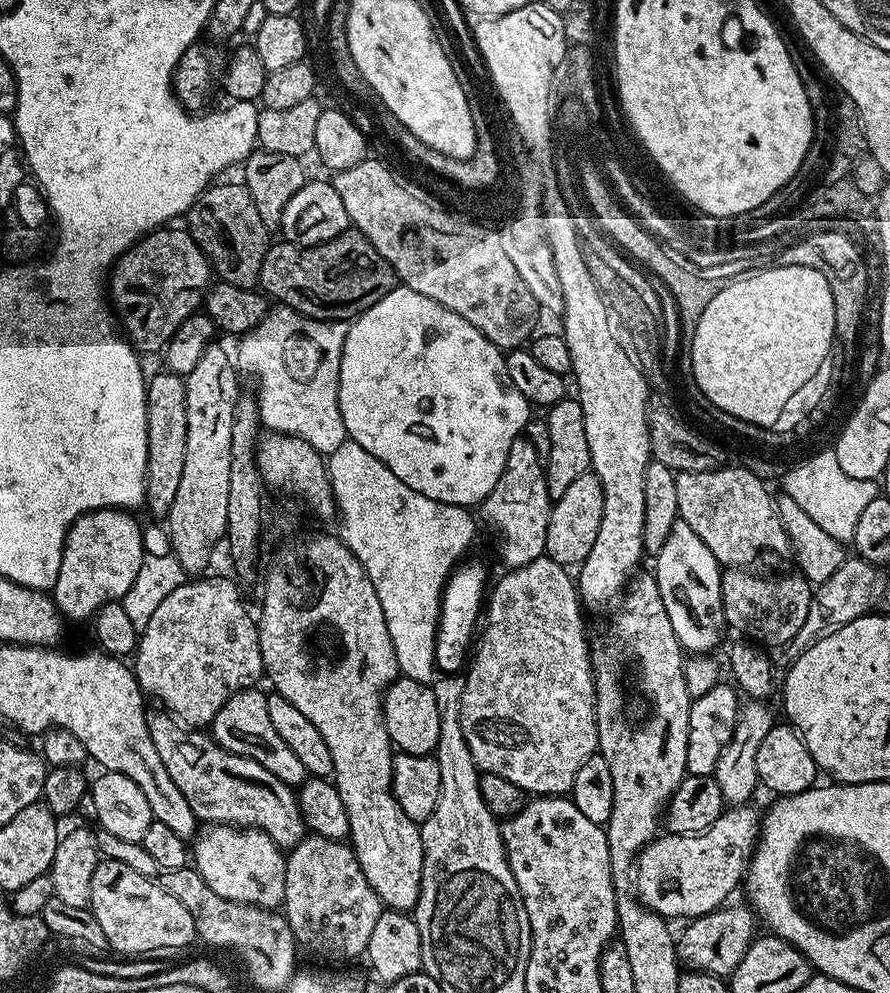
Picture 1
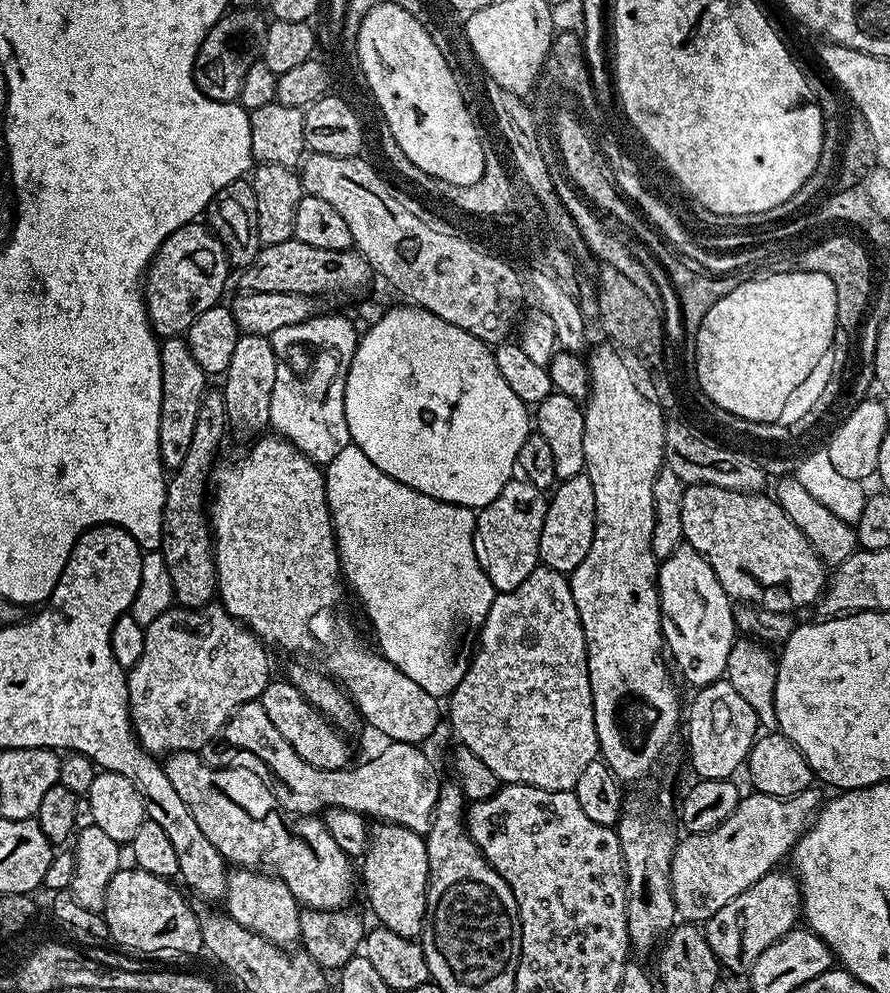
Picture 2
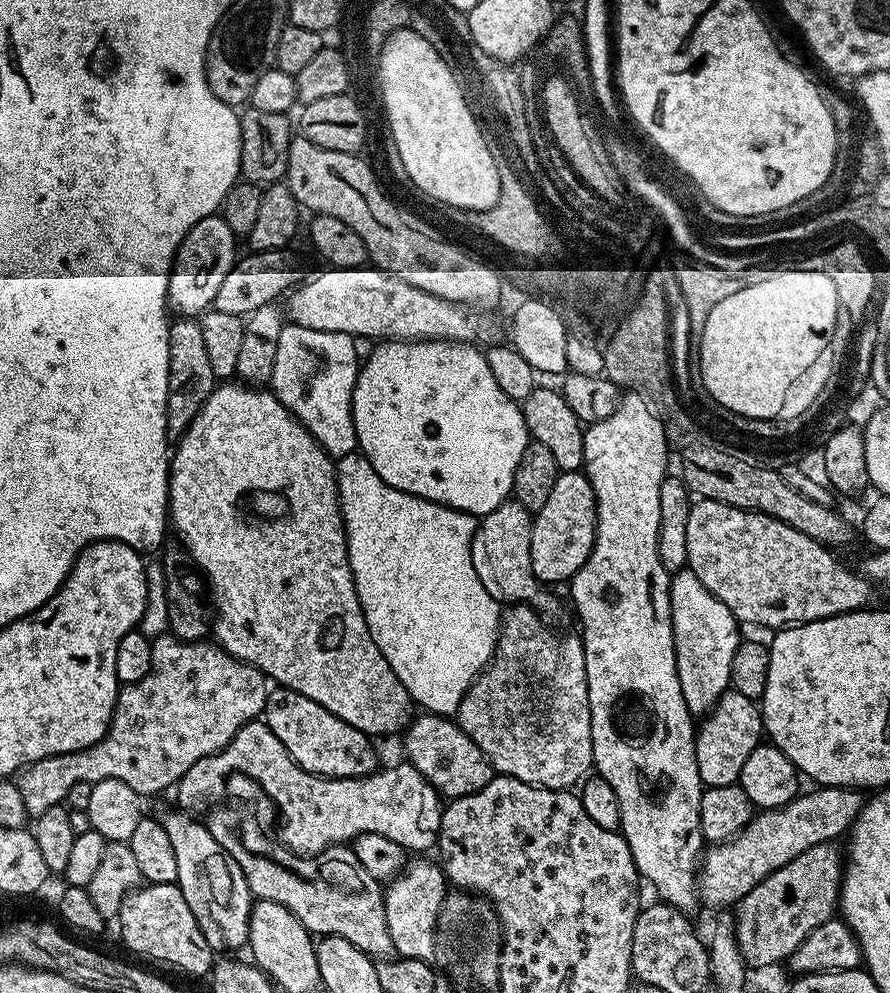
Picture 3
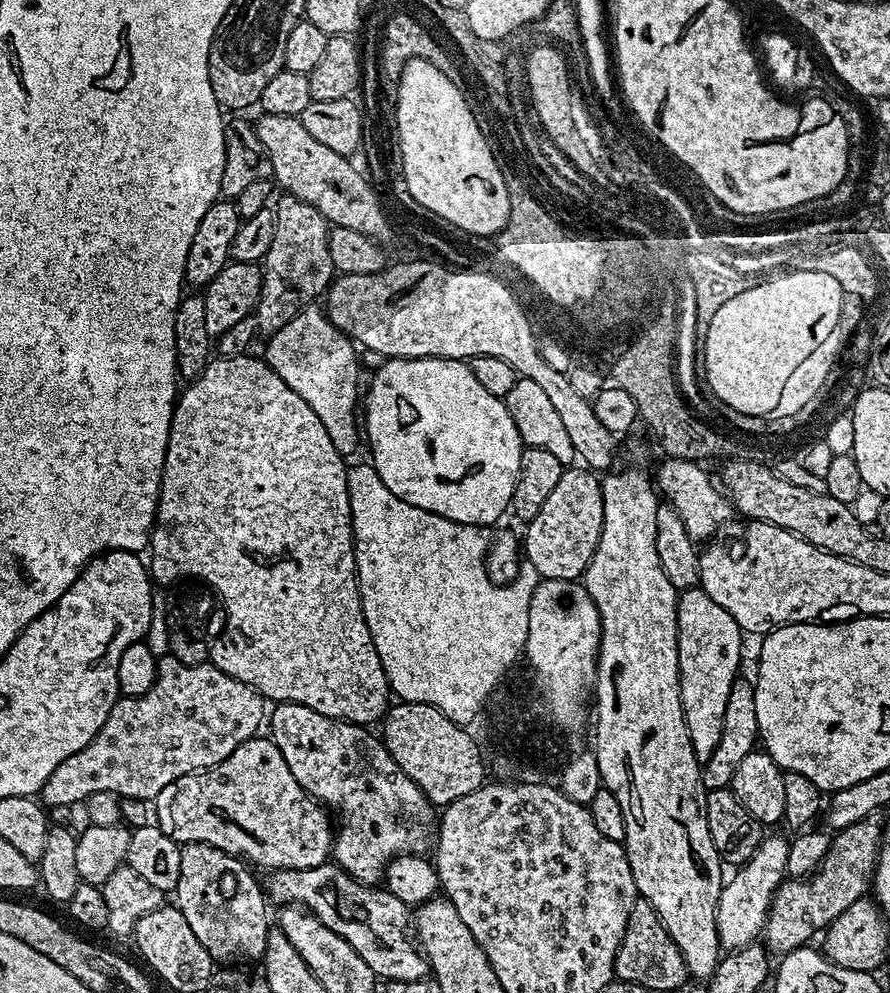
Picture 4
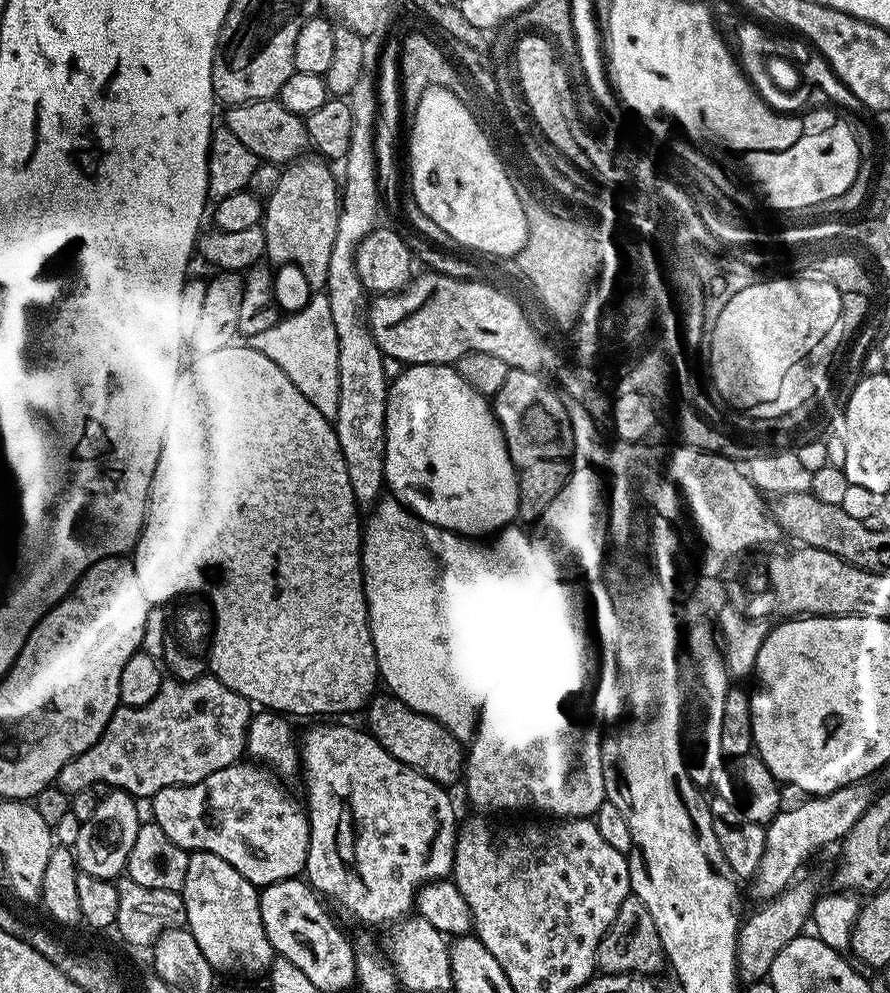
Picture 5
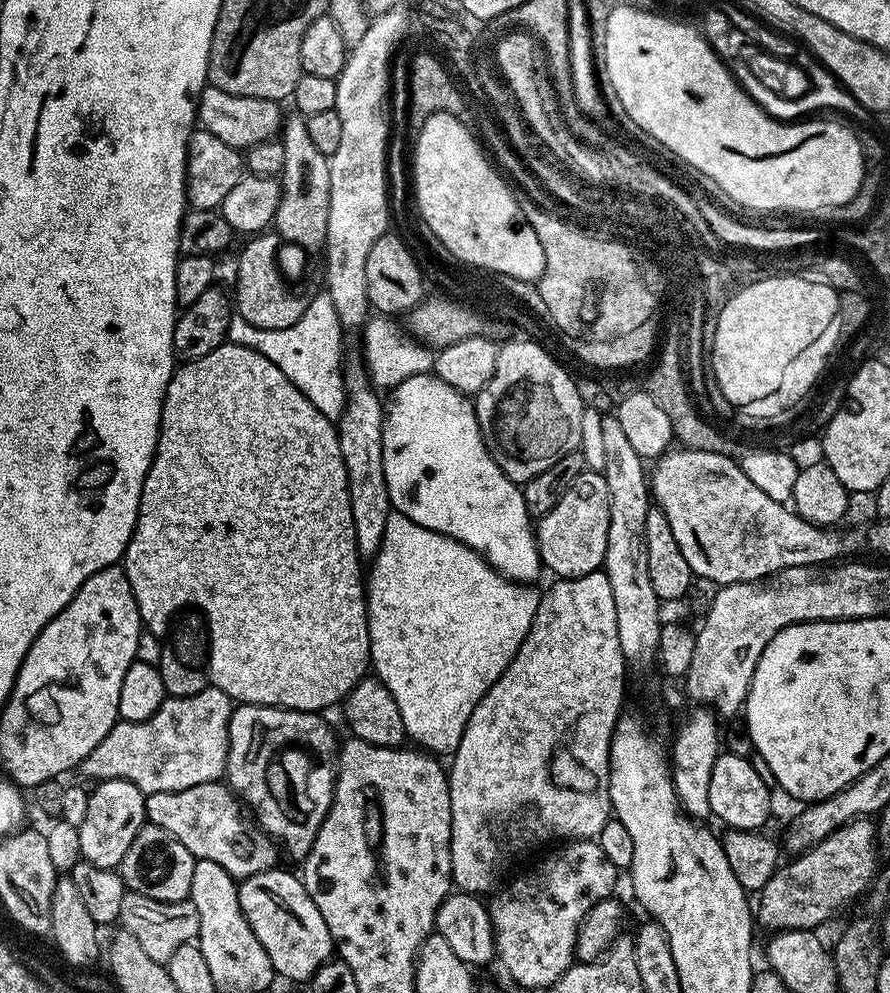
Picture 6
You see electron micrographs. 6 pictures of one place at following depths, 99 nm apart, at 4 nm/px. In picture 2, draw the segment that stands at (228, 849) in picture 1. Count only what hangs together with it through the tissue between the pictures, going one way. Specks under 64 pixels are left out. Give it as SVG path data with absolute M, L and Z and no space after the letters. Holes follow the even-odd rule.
M243 866L229 871L226 891L227 915L231 916L234 922L238 922L238 926L246 926L246 930L266 938L279 948L295 949L301 943L299 918L302 906L282 881L259 874L264 875Z

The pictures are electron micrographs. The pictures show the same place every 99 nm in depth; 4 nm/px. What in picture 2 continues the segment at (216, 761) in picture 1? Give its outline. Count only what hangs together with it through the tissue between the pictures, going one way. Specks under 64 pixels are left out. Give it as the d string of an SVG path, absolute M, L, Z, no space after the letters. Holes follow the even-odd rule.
M199 751L174 752L167 757L168 761L166 760L162 767L166 770L170 783L174 785L174 791L181 796L182 802L186 802L186 810L194 814L194 822L198 822L202 834L206 834L206 838L214 842L214 846L225 861L249 870L257 866L261 869L269 868L264 870L282 881L290 890L290 894L294 894L296 901L305 909L324 912L347 909L352 895L356 892L355 886L352 885L353 861L344 853L342 846L334 842L334 834L330 834L323 819L315 815L297 815L296 821L287 820L284 817L285 809L282 804L280 809L280 804L276 801L277 793L259 771L251 772L248 768L211 768L200 755Z

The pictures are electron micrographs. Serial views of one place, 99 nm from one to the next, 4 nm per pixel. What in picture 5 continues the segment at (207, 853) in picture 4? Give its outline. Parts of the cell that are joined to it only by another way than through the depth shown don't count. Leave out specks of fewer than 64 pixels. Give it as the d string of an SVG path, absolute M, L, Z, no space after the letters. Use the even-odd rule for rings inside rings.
M193 852L188 857L184 883L184 918L198 950L206 954L206 962L217 972L241 972L244 976L267 973L274 953L270 938L262 926L260 892L226 858L209 852Z

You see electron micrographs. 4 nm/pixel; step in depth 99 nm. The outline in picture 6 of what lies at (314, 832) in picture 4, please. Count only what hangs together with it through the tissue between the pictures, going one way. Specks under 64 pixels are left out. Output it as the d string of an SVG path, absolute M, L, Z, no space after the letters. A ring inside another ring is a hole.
M220 780L202 782L181 792L149 792L144 802L147 823L162 826L162 830L174 834L197 860L218 862L233 878L273 871L277 867L277 845L251 819L244 820L240 808L242 804L236 793Z

